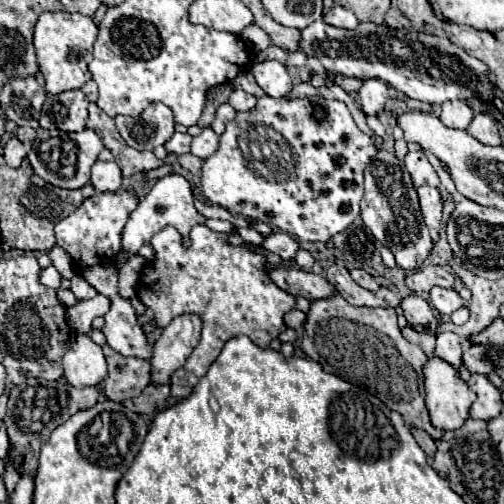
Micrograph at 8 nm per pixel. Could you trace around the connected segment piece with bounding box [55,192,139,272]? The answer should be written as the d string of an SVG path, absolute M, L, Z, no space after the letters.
M97 192L95 196L87 198L71 216L55 224L57 244L73 258L77 272L87 266L105 264L105 254L109 250L121 250L121 230L137 204L139 202L133 192Z

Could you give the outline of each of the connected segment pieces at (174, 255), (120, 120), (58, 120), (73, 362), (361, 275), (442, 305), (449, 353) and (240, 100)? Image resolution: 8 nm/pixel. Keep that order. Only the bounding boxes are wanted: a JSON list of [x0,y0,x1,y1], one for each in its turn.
[[135,224,295,398],[117,104,173,150],[43,90,89,132],[63,334,107,388],[351,268,379,292],[429,288,465,316],[435,332,461,368],[229,90,257,112]]

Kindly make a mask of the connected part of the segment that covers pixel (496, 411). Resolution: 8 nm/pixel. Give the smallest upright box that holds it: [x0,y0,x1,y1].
[469,374,503,420]

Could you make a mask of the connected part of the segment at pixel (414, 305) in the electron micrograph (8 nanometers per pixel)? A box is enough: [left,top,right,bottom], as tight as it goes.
[401,296,433,326]

